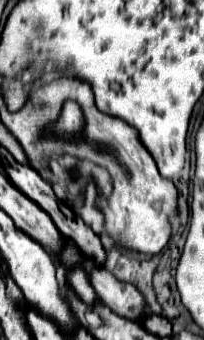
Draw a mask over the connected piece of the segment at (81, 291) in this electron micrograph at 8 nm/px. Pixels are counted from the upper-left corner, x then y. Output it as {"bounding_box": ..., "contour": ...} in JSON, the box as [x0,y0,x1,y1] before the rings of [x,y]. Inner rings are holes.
{"bounding_box":[67,268,97,304],"contour":[[[73,268],[67,272],[67,282],[71,284],[71,288],[75,290],[75,294],[79,298],[83,298],[83,302],[87,304],[93,304],[97,300],[97,294],[93,290],[93,286],[89,284],[89,278],[87,278],[87,272],[83,268]]]}

